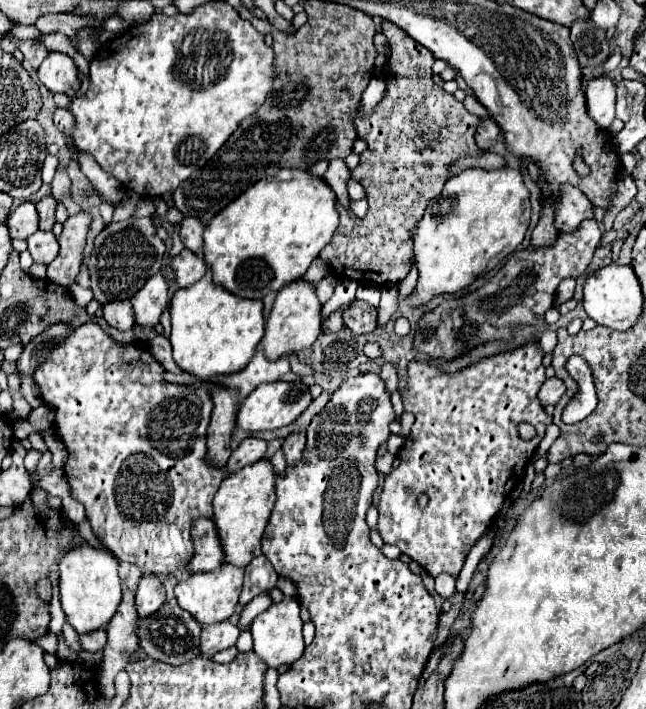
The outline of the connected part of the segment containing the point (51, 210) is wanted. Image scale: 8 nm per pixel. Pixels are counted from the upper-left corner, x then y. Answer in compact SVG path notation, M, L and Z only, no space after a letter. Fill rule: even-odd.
M47 195L43 197L35 207L37 207L37 215L39 215L39 229L43 231L51 231L53 223L55 223L55 197Z

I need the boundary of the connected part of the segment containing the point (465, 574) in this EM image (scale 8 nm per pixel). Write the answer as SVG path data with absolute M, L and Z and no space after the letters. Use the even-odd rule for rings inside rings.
M493 531L485 533L485 537L481 537L479 543L471 549L471 553L469 553L469 557L467 557L467 561L465 561L463 569L461 569L461 575L459 575L459 579L457 579L457 587L455 587L457 593L465 593L465 591L467 591L467 587L469 587L469 583L471 583L471 577L473 577L473 573L475 573L475 569L477 569L481 557L483 557L485 551L491 547L491 541L493 541Z

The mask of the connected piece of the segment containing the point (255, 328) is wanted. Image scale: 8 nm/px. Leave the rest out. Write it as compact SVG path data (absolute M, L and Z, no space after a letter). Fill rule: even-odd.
M212 271L191 287L179 289L171 303L171 347L175 363L189 375L209 381L215 375L243 371L263 337L263 301L241 299L213 285Z

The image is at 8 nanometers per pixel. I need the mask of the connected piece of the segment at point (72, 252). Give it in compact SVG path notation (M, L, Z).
M77 213L63 223L63 233L59 237L59 245L61 245L59 255L55 257L55 261L47 265L49 281L63 287L75 283L83 259L83 247L85 247L85 235L89 231L89 223L91 223L89 213Z

